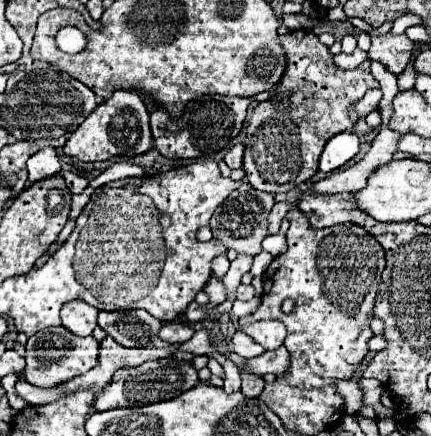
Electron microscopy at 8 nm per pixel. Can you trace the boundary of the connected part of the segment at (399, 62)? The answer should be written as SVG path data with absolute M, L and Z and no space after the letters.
M403 33L403 35L381 35L381 37L371 37L371 51L369 57L381 61L391 73L399 75L405 65L411 59L413 51L413 41Z

